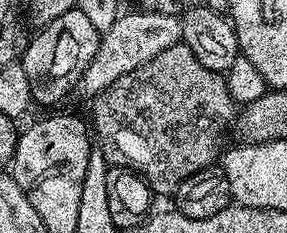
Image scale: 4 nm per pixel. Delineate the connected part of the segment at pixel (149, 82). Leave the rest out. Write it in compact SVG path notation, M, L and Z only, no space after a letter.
M183 42L166 48L150 59L149 63L122 75L122 79L114 79L114 83L99 93L91 105L90 125L95 136L97 133L124 160L121 162L125 166L135 169L156 195L175 194L176 188L187 177L217 164L225 148L223 133L233 128L238 112L236 101L228 90L227 80L210 67L199 63L197 56Z

